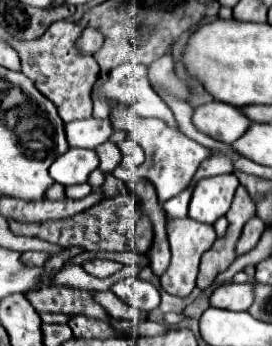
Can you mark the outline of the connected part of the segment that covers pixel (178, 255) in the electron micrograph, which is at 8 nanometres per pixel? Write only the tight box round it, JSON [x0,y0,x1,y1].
[161,219,217,297]

